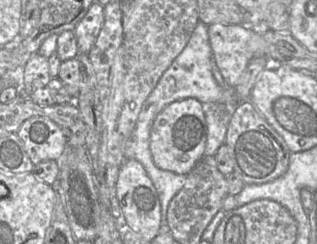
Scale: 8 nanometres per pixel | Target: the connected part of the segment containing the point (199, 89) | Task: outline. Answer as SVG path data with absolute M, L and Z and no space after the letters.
M199 21L183 51L163 73L157 85L143 103L135 128L130 138L125 143L124 158L136 159L143 165L158 193L161 203L161 225L163 226L168 226L167 212L169 203L183 187L186 180L186 175L162 170L154 164L149 146L151 127L156 116L167 105L185 98L197 99L204 105L207 126L207 140L204 156L215 155L219 147L224 144L229 119L232 112L232 106L220 105L221 102L225 102L223 101L223 89L228 89L230 87L228 87L225 83L220 71L219 77L213 77L211 67L212 60L213 54L209 42L208 26Z

